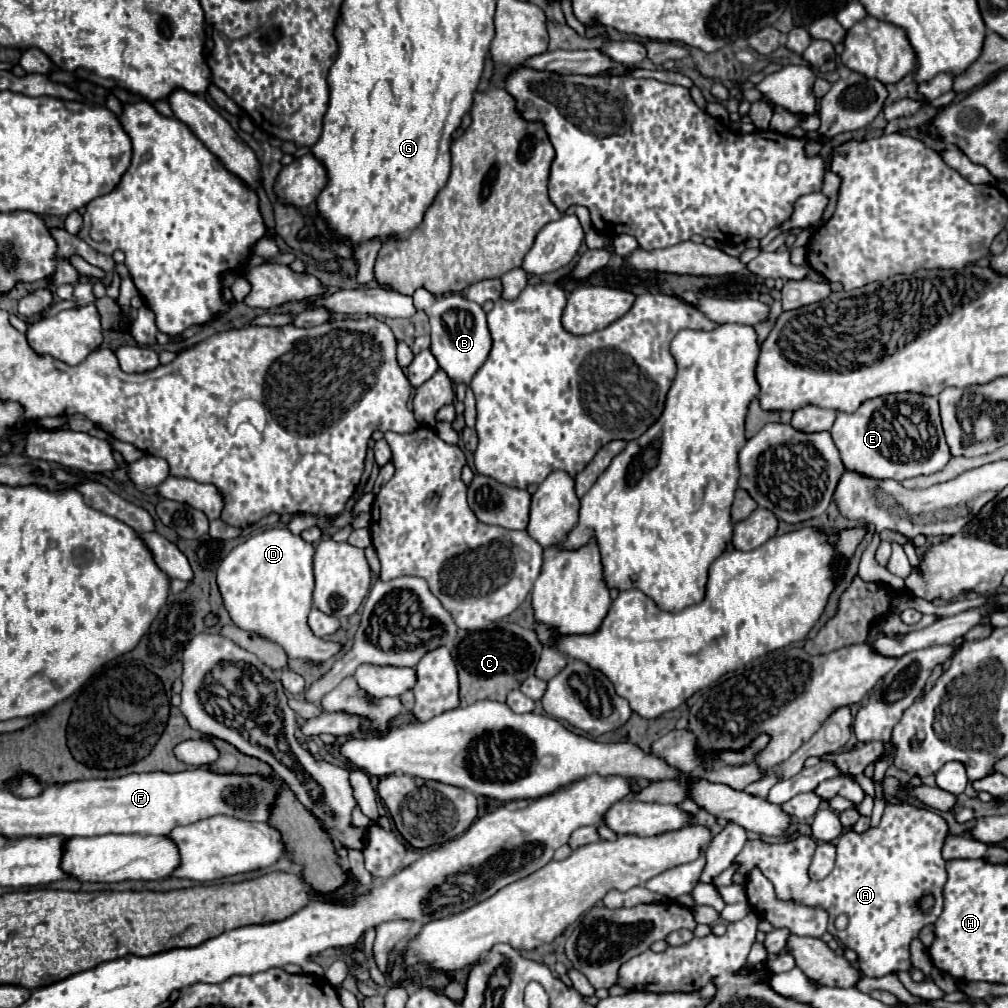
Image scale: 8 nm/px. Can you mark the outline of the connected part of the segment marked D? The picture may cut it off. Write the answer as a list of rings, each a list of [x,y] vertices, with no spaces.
[[[269,528],[251,534],[243,544],[235,546],[217,570],[217,586],[231,620],[241,630],[251,630],[271,638],[279,644],[289,658],[327,660],[339,652],[339,644],[315,638],[307,626],[307,616],[313,606],[313,554],[315,546],[301,536],[291,534],[287,528]]]

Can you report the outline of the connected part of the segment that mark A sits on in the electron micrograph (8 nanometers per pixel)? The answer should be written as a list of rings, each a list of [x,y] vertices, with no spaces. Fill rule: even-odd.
[[[901,800],[897,804],[887,804],[885,806],[881,824],[877,828],[869,828],[861,834],[853,832],[853,830],[845,830],[839,836],[839,842],[837,842],[835,868],[829,876],[825,876],[819,882],[813,882],[807,876],[807,868],[811,864],[811,858],[813,858],[815,846],[817,846],[811,836],[801,836],[793,842],[779,842],[779,844],[765,844],[761,840],[749,840],[735,860],[741,864],[739,872],[743,876],[747,876],[753,866],[759,866],[763,870],[763,874],[773,882],[775,892],[781,900],[791,898],[799,904],[825,908],[829,912],[827,930],[839,942],[843,942],[843,946],[853,948],[857,952],[857,956],[859,956],[857,964],[859,964],[861,972],[865,976],[885,976],[885,974],[891,974],[891,972],[911,968],[909,942],[913,938],[917,938],[917,934],[923,926],[933,924],[939,918],[939,914],[943,912],[943,886],[947,882],[947,870],[945,870],[947,862],[943,860],[941,850],[943,850],[943,842],[945,842],[947,836],[949,836],[947,820],[941,818],[935,810],[915,806],[915,804],[909,804],[909,802]],[[927,892],[931,892],[935,896],[935,906],[931,908],[929,914],[923,914],[915,906],[915,902],[917,902],[917,898],[921,898]],[[841,914],[847,916],[847,926],[843,930],[837,930],[835,920]]]

